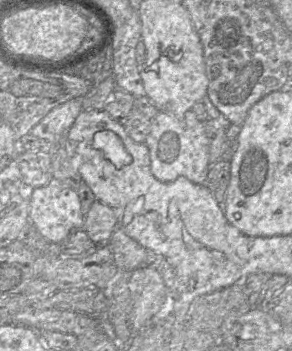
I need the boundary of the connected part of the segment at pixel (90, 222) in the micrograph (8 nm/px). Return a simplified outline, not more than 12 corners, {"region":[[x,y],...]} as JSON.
{"region":[[95,199],[83,227],[96,245],[108,244],[118,219]]}

